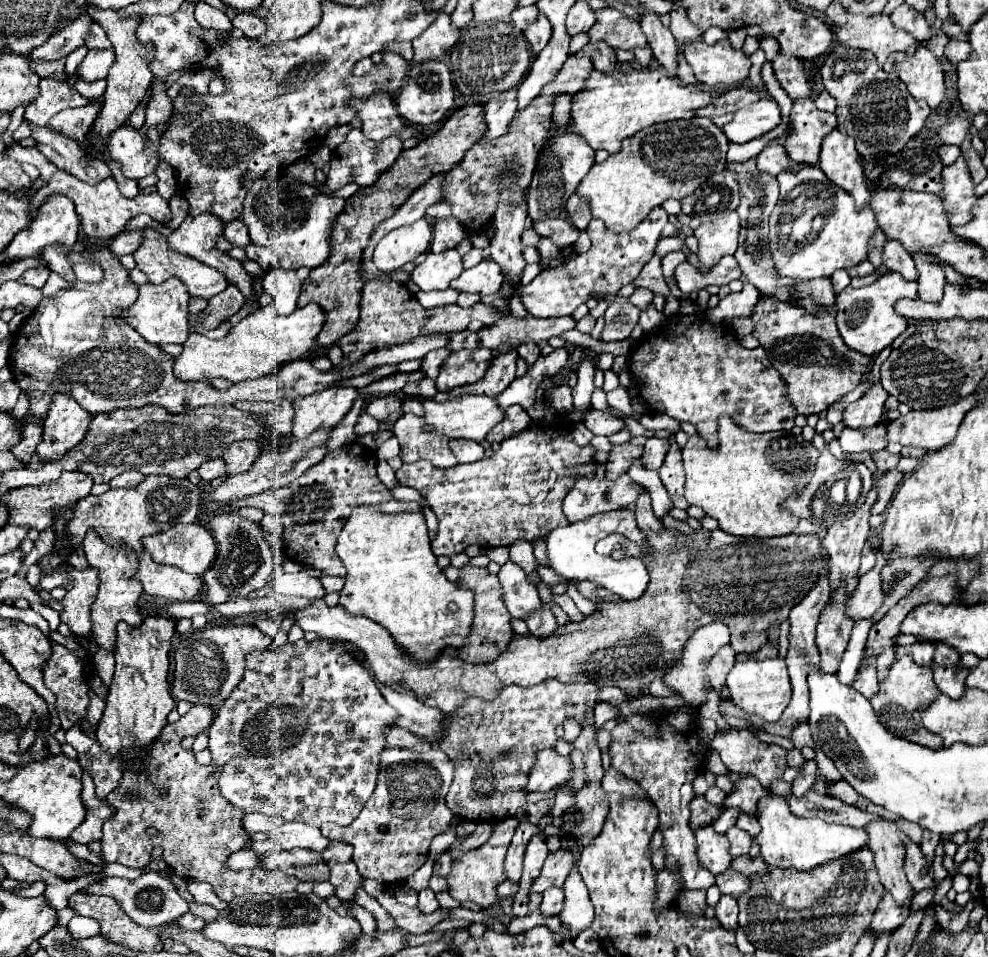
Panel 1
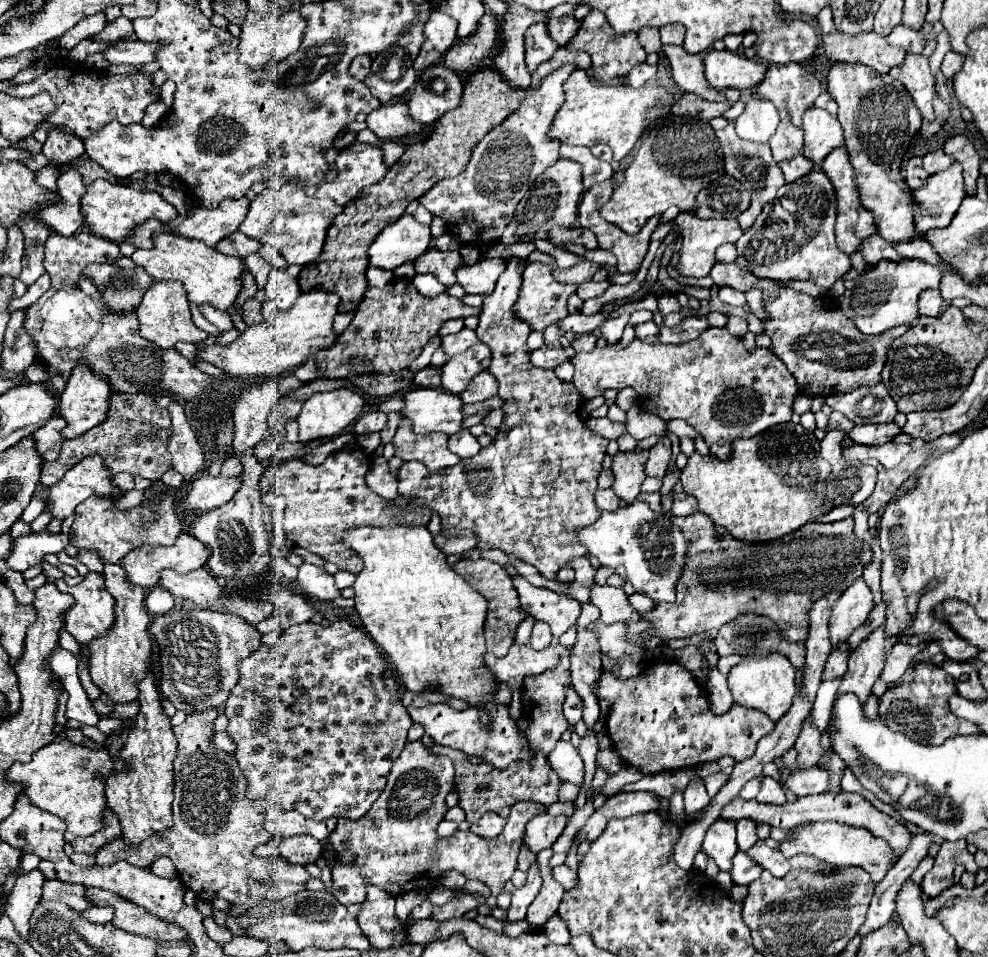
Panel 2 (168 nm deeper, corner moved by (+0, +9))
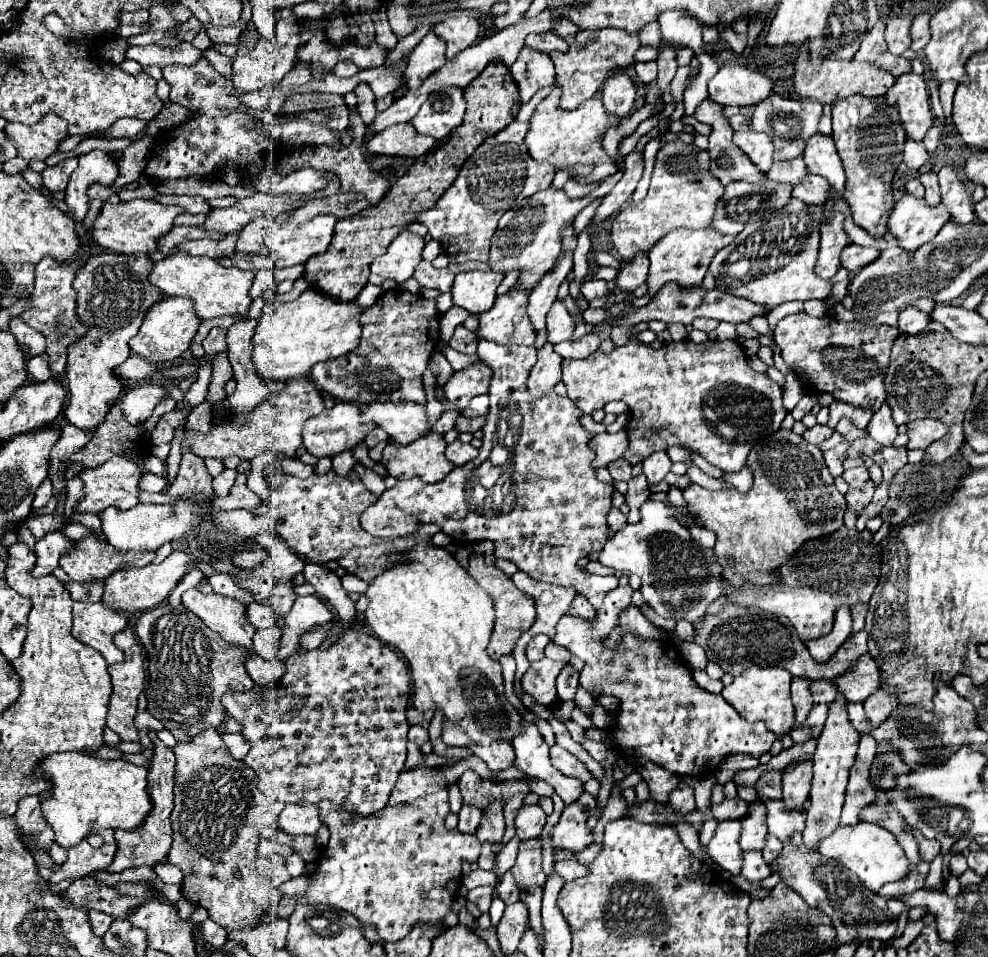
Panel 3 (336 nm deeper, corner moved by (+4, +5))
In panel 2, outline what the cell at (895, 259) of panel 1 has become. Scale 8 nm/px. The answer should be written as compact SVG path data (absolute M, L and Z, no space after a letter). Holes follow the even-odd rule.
M874 234L874 236L866 238L860 252L866 256L866 262L870 266L876 266L880 260L892 260L892 262L902 260L902 256L896 252L894 244L886 242L880 234Z

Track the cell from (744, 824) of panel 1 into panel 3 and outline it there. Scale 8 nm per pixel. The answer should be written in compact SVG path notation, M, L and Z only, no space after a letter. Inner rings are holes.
M768 836L768 844L766 844L766 848L762 850L764 860L766 860L768 864L776 862L776 860L778 860L778 856L780 856L780 852L782 852L782 848L784 848L784 844L782 844L776 836Z

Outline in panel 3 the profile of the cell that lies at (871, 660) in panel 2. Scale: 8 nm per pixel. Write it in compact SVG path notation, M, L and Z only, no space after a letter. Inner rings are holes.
M838 694L838 700L830 706L830 716L818 738L818 748L814 754L814 780L812 780L812 790L810 790L810 808L806 812L806 816L808 816L806 828L802 832L804 846L810 850L818 848L820 840L828 838L838 828L838 818L842 812L844 792L846 792L846 784L848 784L848 772L856 760L860 734L852 728L844 706L846 706L846 700L842 694Z

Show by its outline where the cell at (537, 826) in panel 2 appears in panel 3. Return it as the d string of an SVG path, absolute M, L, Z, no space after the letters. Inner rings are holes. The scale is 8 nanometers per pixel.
M584 792L574 804L568 804L560 816L560 822L554 826L552 842L554 846L562 846L570 852L582 852L588 848L594 838L592 830L588 828L588 818L598 808L598 802L592 794Z

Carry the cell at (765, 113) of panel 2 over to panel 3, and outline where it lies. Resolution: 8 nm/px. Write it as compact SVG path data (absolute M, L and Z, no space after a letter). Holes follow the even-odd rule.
M734 132L734 144L752 160L752 164L762 172L768 174L772 168L772 140L766 134L760 132Z

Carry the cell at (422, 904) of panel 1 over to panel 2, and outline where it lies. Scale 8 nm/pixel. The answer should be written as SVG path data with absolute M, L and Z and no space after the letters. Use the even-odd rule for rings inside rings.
M426 898L420 906L416 906L414 910L412 910L412 914L410 914L410 918L408 920L420 920L420 918L430 918L430 914L432 914L432 902Z

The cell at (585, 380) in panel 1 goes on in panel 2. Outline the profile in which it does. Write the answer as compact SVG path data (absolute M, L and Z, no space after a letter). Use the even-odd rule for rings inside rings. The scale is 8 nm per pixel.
M582 334L572 342L572 348L578 352L590 352L590 350L594 350L596 340L598 340L596 334Z

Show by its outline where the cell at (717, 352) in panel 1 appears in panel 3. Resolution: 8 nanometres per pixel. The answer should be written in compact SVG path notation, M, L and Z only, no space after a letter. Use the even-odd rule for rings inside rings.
M708 339L704 344L682 340L664 344L660 348L630 342L626 346L616 348L610 354L596 350L584 360L564 360L562 380L568 388L568 398L584 414L592 414L612 400L622 400L630 406L630 446L622 456L626 462L630 462L630 466L642 462L652 452L668 450L670 446L680 446L698 452L710 464L724 472L740 472L746 466L746 458L752 446L760 438L774 434L786 416L780 386L772 382L766 374L758 374L746 364L746 354L736 340L718 342Z

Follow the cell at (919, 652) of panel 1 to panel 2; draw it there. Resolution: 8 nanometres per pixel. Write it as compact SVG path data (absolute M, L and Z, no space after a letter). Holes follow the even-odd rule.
M900 640L900 642L892 648L890 656L886 656L886 666L884 666L880 678L882 678L886 684L892 684L892 682L900 680L902 674L904 674L904 670L910 666L912 658L914 658L924 646L926 646L924 642L912 646L912 644L906 644L904 640Z

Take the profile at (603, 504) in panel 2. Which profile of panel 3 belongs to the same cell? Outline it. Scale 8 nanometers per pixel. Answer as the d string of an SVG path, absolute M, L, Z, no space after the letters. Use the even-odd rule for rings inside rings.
M612 508L610 510L610 516L608 516L608 524L610 524L610 528L614 530L614 532L618 532L618 530L622 530L627 522L627 517L620 511L618 508Z

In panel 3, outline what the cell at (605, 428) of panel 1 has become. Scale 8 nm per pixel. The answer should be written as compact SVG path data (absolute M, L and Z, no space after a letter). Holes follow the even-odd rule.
M624 430L616 432L616 434L598 434L590 440L590 446L594 448L596 452L596 458L594 458L594 470L602 468L602 466L608 466L612 464L614 460L618 460L624 450L628 448L628 436Z

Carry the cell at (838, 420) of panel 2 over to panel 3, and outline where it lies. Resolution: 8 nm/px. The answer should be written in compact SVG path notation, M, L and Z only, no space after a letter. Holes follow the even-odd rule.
M816 424L814 428L810 428L810 430L806 430L804 434L802 434L802 438L806 440L806 442L810 442L810 444L816 444L816 446L820 446L826 438L830 438L834 432L828 428L828 426L820 426L820 424Z

